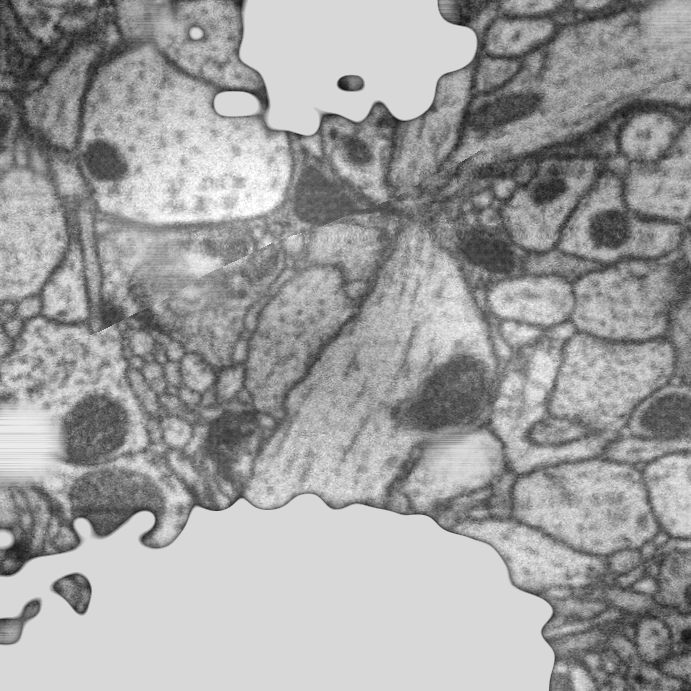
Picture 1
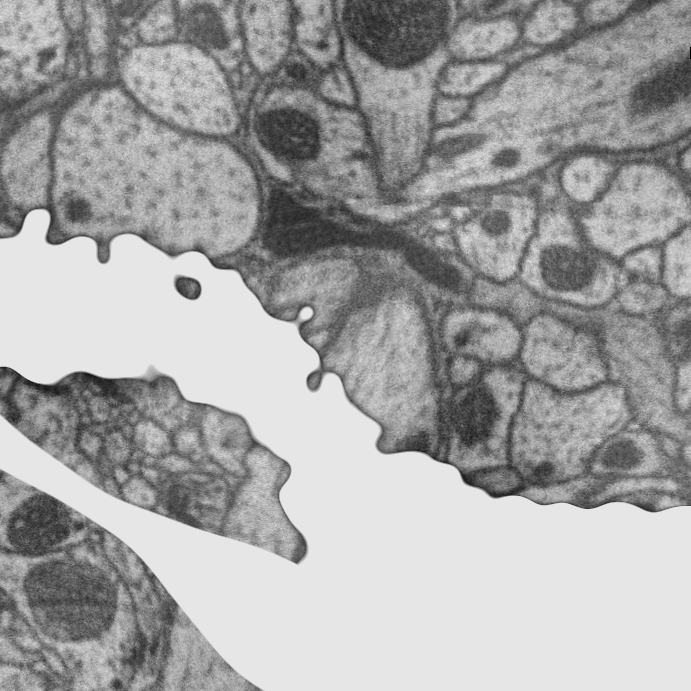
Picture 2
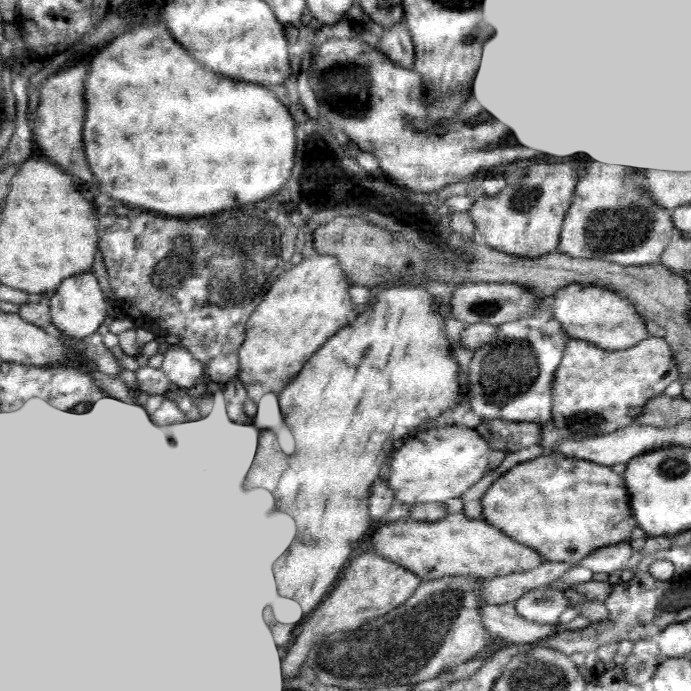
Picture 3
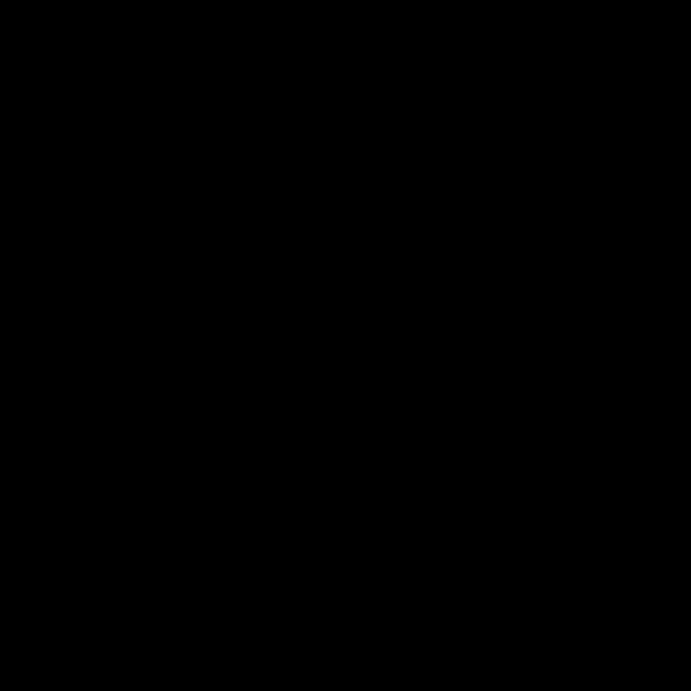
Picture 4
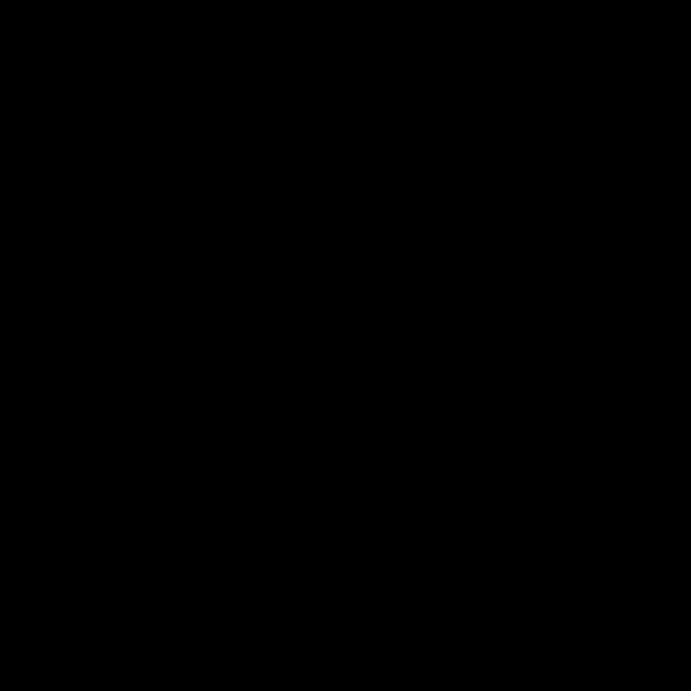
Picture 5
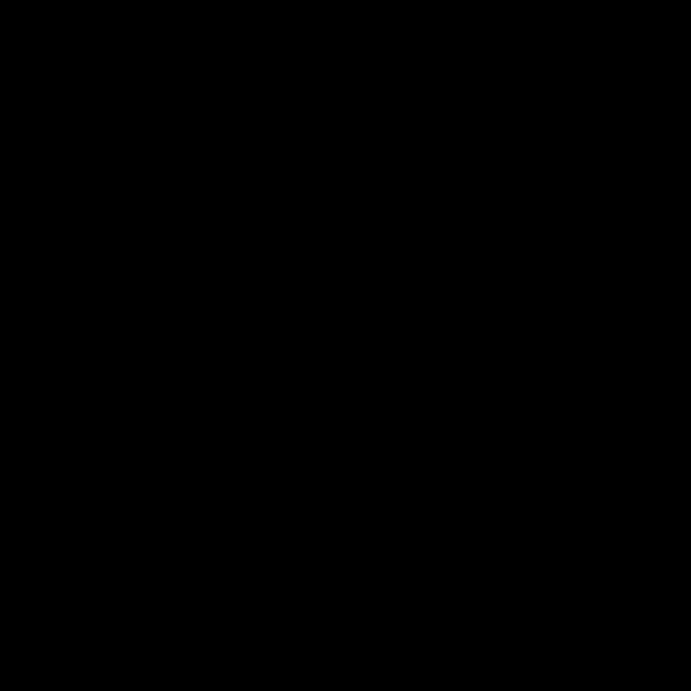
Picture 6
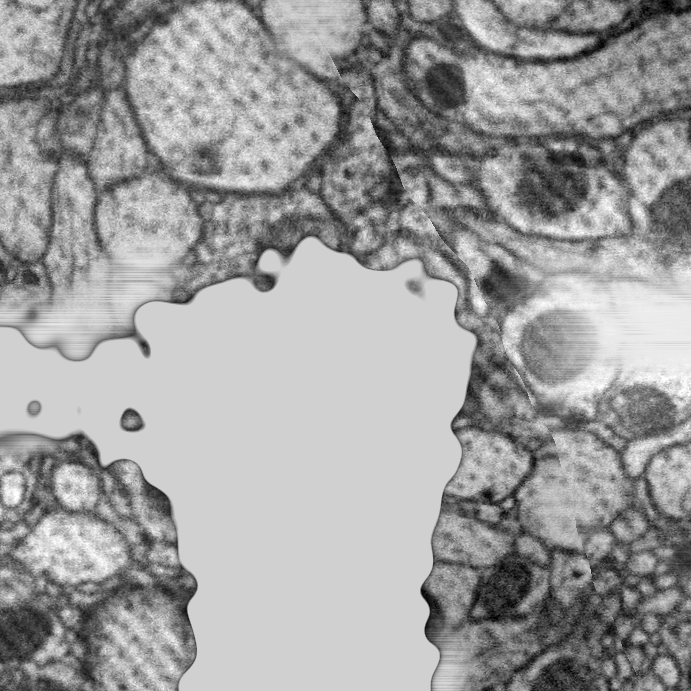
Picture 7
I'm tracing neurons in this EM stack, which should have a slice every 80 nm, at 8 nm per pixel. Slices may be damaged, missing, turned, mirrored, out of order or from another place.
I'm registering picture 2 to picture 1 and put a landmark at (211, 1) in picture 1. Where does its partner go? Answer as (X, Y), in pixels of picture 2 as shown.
(173, 48)

